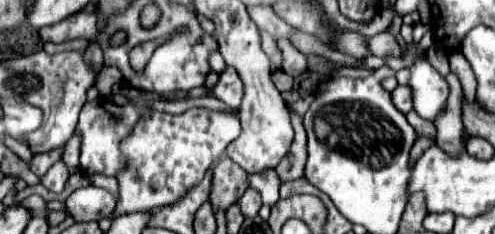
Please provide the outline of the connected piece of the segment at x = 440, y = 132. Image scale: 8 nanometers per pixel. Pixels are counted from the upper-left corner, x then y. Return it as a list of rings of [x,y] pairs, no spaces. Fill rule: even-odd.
[[[449,74],[447,84],[451,88],[445,112],[435,120],[437,126],[437,144],[451,154],[457,154],[463,148],[461,134],[463,134],[463,122],[461,122],[461,102],[463,102],[463,90],[461,82],[455,74]]]

